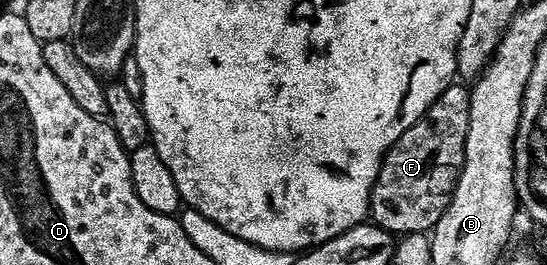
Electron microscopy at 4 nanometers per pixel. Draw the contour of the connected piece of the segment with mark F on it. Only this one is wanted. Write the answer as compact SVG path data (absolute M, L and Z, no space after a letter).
M453 82L438 94L426 114L390 146L370 194L368 215L371 223L393 234L431 233L450 202L464 165L468 94L469 89L463 83Z

